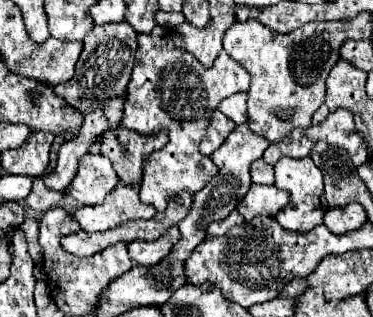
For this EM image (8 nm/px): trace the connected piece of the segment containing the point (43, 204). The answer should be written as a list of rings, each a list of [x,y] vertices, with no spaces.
[[[41,178],[33,180],[33,188],[29,192],[29,196],[25,198],[25,206],[35,210],[35,212],[47,212],[49,208],[53,208],[63,196],[59,192],[53,192],[51,188],[45,188]]]

